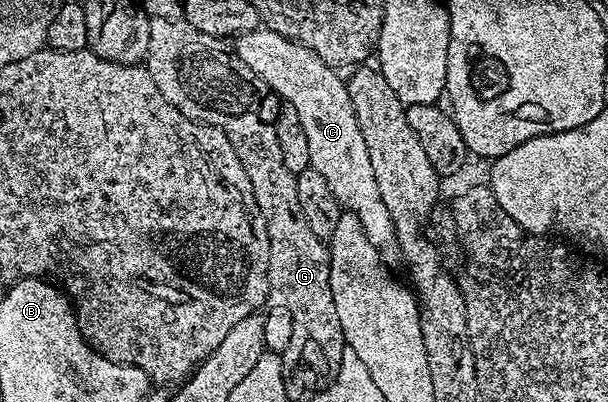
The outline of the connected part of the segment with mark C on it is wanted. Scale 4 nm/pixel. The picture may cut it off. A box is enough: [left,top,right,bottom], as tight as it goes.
[235,25,395,248]

